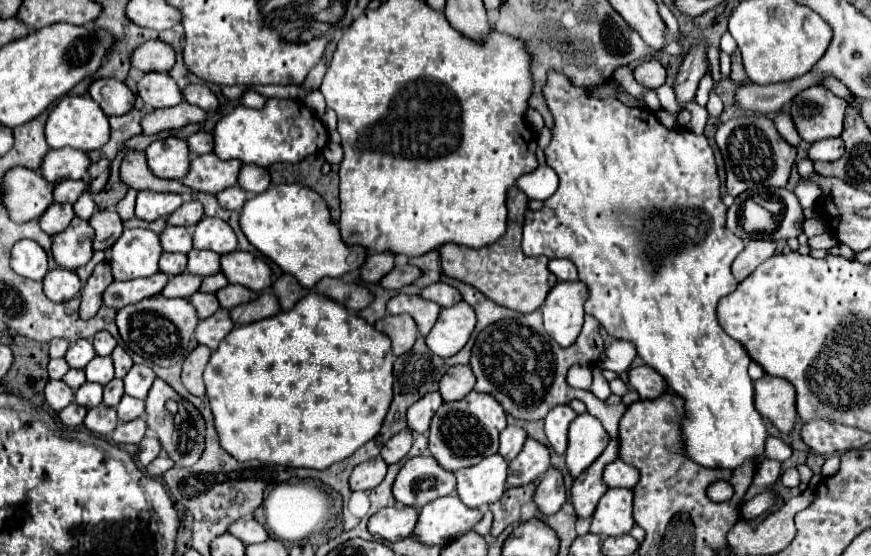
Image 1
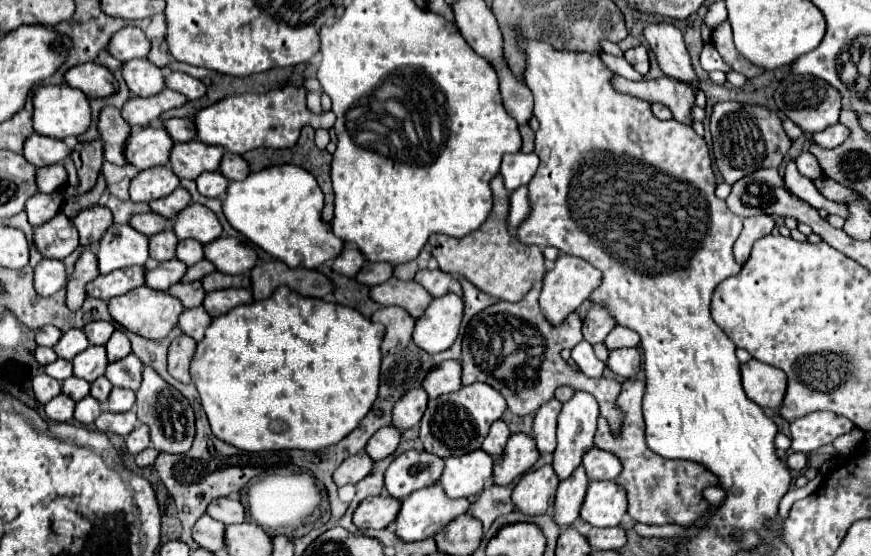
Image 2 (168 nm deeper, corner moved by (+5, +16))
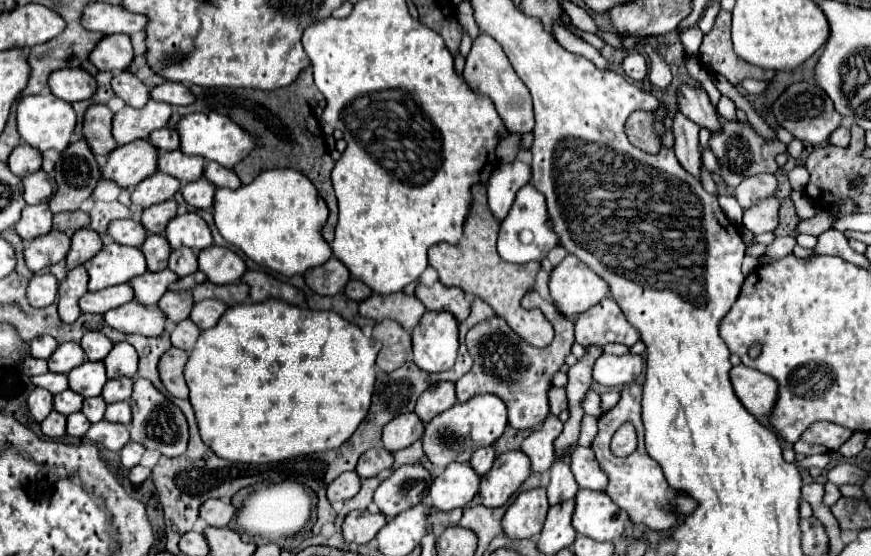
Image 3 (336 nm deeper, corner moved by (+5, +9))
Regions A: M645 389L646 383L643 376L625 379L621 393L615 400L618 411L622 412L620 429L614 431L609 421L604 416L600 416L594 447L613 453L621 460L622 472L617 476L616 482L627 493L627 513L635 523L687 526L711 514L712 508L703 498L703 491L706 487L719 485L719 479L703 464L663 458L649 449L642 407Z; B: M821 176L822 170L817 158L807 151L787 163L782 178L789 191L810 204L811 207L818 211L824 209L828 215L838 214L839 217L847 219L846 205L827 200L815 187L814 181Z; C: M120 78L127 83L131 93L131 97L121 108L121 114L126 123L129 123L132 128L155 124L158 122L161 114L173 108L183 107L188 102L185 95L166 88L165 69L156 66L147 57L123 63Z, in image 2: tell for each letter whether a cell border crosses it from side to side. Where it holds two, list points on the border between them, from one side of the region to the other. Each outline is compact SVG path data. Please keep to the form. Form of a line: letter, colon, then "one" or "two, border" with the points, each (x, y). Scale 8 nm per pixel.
A: one
B: two, border (794, 160), (795, 167), (803, 175), (814, 180)
C: two, border (165, 87), (152, 95), (131, 96)

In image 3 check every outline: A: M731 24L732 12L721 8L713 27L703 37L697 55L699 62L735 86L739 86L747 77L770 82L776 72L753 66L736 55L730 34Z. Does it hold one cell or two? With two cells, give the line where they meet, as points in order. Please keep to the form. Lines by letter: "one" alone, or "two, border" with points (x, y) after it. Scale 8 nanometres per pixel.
A: one

